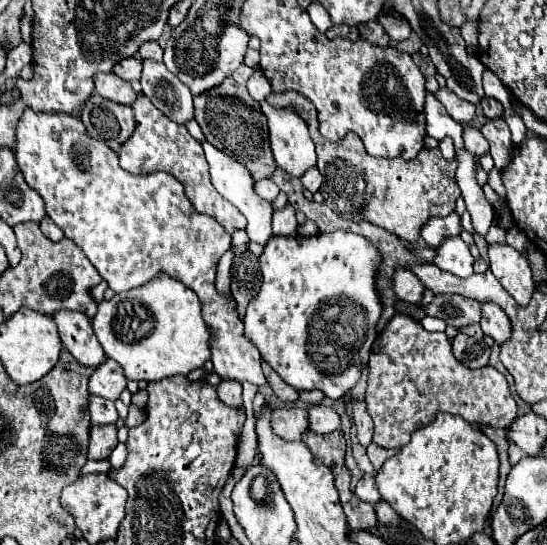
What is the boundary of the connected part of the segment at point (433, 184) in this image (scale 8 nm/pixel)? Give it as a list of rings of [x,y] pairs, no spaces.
[[[271,93],[267,103],[273,107],[291,107],[295,109],[309,125],[309,133],[313,143],[317,145],[317,169],[323,175],[321,193],[339,217],[351,221],[369,221],[377,227],[395,233],[399,239],[407,243],[419,241],[419,227],[427,223],[427,219],[437,215],[449,215],[455,209],[455,201],[461,195],[459,185],[455,183],[455,157],[445,161],[439,149],[423,149],[415,159],[371,159],[365,151],[363,141],[357,133],[347,133],[339,141],[329,141],[319,135],[319,121],[313,103],[295,93]]]

